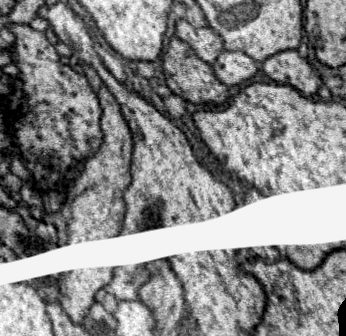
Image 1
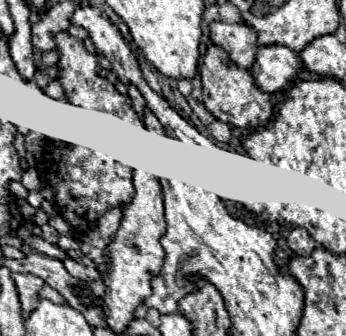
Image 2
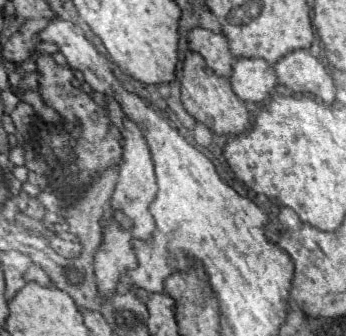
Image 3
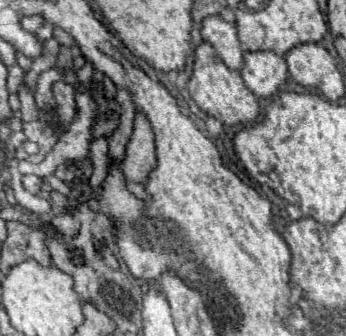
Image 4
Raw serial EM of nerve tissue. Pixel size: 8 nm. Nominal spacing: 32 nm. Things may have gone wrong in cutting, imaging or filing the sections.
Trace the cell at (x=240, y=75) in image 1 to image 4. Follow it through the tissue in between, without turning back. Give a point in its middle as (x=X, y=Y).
(x=264, y=73)

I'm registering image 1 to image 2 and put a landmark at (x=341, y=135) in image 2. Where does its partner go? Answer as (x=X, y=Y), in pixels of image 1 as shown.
(x=293, y=134)

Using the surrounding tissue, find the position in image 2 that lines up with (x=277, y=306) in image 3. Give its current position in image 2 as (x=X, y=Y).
(x=288, y=335)

